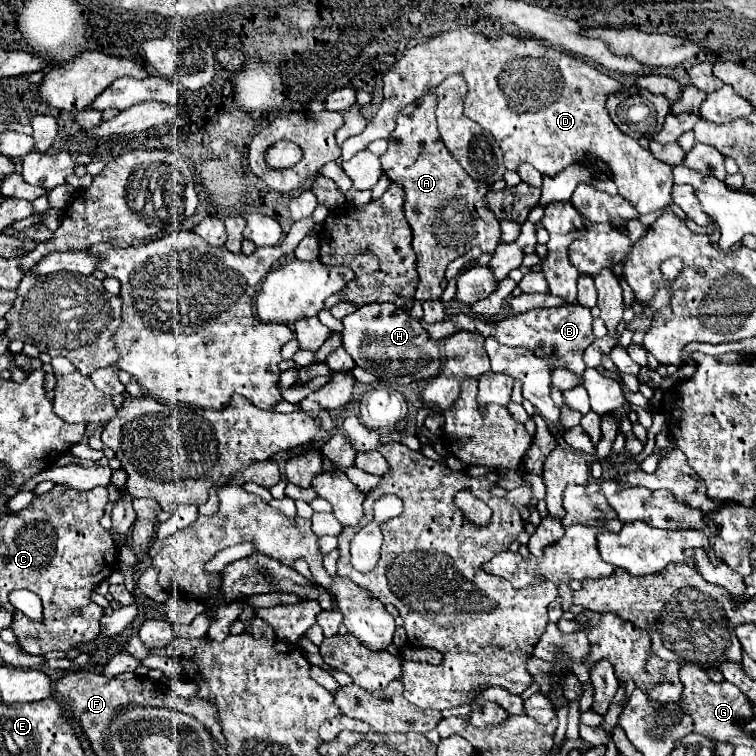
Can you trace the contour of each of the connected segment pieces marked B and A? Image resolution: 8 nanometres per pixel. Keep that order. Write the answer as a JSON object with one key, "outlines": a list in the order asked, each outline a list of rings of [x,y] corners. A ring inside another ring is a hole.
{"outlines":[[[[567,304],[561,308],[551,308],[551,320],[547,318],[547,308],[541,308],[541,310],[525,312],[523,316],[511,316],[501,322],[485,322],[485,320],[479,320],[479,318],[473,318],[467,314],[455,314],[455,316],[447,316],[443,322],[425,324],[423,328],[427,330],[427,334],[433,340],[435,340],[435,336],[437,336],[437,340],[447,338],[447,336],[451,336],[451,332],[455,332],[455,328],[463,328],[469,332],[477,332],[483,338],[495,336],[499,340],[499,344],[505,344],[505,346],[525,346],[539,358],[547,358],[547,354],[559,356],[559,358],[563,358],[563,368],[575,372],[579,376],[581,384],[583,384],[583,370],[579,370],[579,368],[585,368],[583,352],[595,340],[593,316],[581,304]]],[[[425,92],[419,100],[405,106],[397,116],[397,128],[389,136],[389,148],[379,158],[383,172],[405,188],[405,216],[413,230],[413,250],[417,254],[419,286],[415,300],[441,300],[443,288],[439,288],[445,268],[455,258],[463,256],[471,248],[493,252],[499,238],[499,220],[491,216],[483,196],[487,186],[473,182],[471,176],[453,160],[447,148],[439,140],[437,132],[437,94]],[[451,202],[451,224],[439,222],[443,206]]]]}

